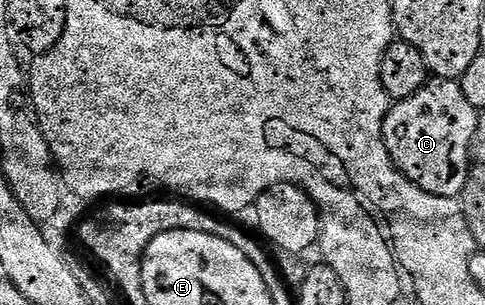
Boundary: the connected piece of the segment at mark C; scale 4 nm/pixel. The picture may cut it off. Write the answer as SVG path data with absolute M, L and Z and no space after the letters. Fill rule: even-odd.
M423 88L409 98L394 101L393 106L379 122L379 142L394 170L399 171L408 182L414 182L419 189L440 198L456 199L465 186L466 172L462 168L462 154L465 153L466 132L465 112L453 103L452 97L444 97L438 88Z

